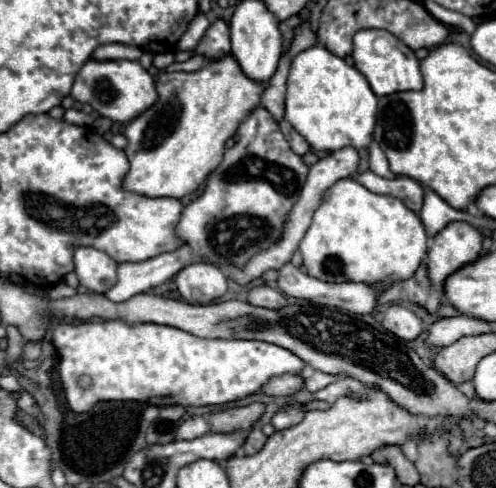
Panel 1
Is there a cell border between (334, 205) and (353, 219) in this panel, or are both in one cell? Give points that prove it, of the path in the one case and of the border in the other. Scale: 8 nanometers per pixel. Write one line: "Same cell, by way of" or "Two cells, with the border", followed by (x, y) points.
Same cell, by way of (347, 209)

